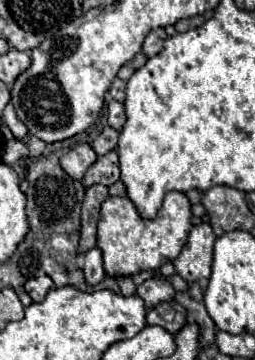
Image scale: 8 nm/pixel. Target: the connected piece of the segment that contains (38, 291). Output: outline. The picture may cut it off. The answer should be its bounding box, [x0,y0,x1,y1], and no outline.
[25,275,53,301]

